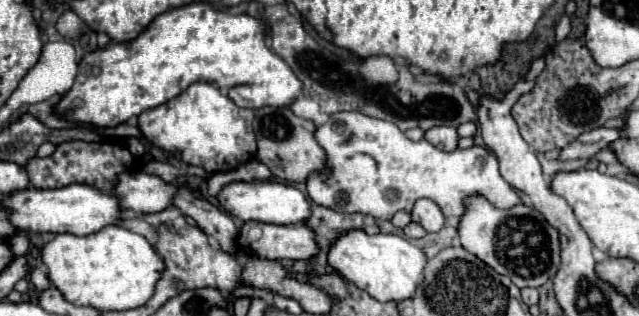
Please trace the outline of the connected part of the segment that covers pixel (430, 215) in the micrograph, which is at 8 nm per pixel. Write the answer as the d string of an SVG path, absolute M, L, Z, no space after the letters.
M430 199L416 201L416 205L410 211L410 215L412 215L414 223L422 225L430 233L440 231L444 227L444 221L446 221L446 217L442 215L442 209L434 201L430 201Z

